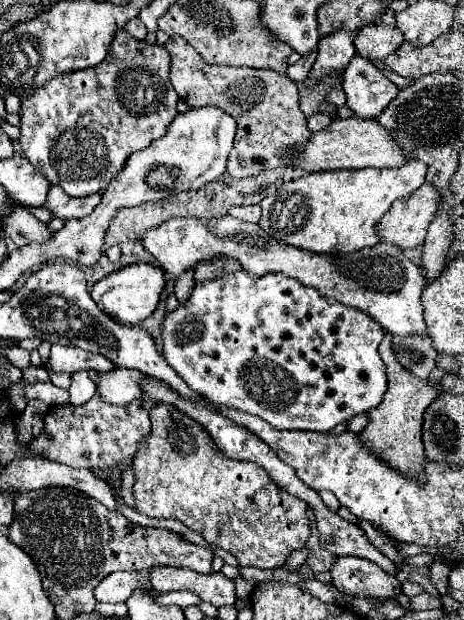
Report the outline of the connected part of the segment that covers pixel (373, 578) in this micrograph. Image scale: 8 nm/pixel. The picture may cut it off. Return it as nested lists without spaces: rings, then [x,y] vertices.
[[[337,557],[331,567],[333,585],[341,593],[351,593],[355,597],[395,597],[401,593],[401,583],[397,577],[385,573],[379,565],[373,565],[361,557]]]

